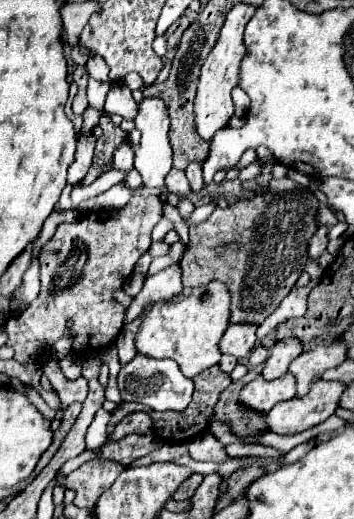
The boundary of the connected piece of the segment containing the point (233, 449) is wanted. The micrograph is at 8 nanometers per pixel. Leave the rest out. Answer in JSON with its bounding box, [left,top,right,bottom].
[224,443,284,458]

